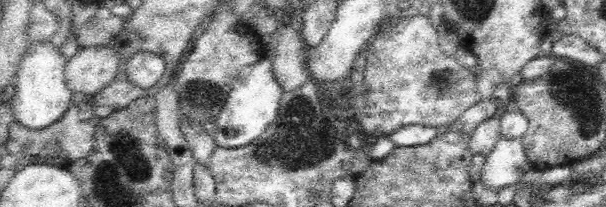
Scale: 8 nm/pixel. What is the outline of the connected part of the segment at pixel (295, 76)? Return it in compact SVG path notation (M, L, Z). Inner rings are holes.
M283 26L277 32L278 43L272 49L271 64L275 79L280 82L283 92L297 90L312 81L306 66L305 51L301 32Z

